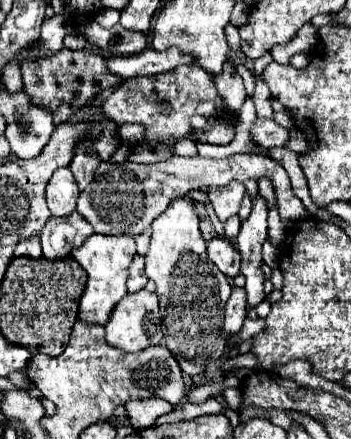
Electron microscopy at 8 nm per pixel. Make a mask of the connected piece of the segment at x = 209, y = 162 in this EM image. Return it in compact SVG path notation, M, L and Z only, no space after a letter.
M230 155L226 159L206 159L206 157L172 157L168 163L154 163L152 167L138 165L138 163L114 163L110 165L110 171L102 177L96 177L94 183L90 183L78 199L76 211L96 229L100 235L128 235L138 237L140 233L146 233L150 223L174 201L184 197L190 189L198 187L212 187L212 185L228 185L230 181L246 183L248 179L270 179L276 199L278 199L278 211L282 217L282 223L286 229L290 223L298 221L300 209L304 207L302 201L292 193L290 179L286 175L286 169L270 159L260 155Z

